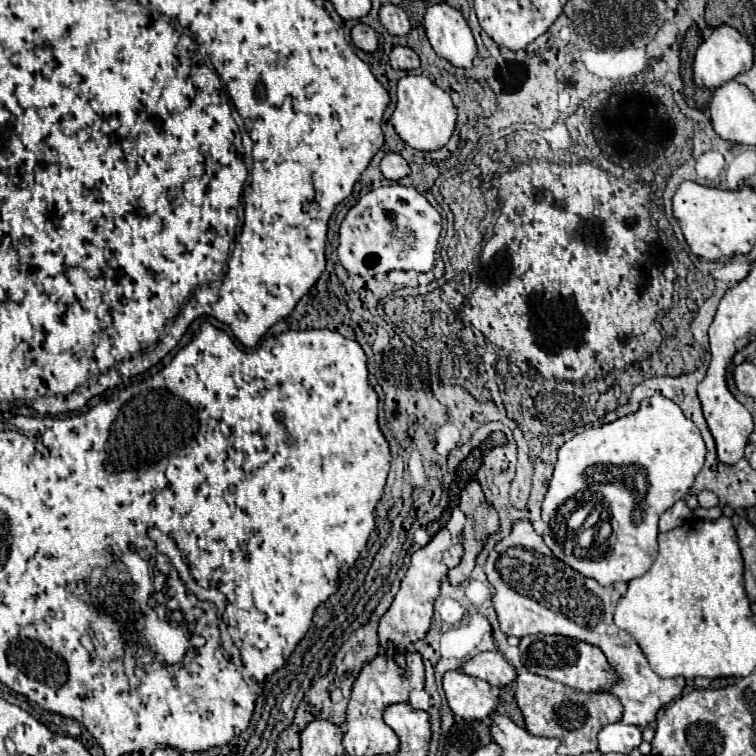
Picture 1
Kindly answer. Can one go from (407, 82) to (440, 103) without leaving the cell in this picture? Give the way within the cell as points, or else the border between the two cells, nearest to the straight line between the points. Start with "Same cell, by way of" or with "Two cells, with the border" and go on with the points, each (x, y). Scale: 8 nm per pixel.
Same cell, by way of (424, 96)

